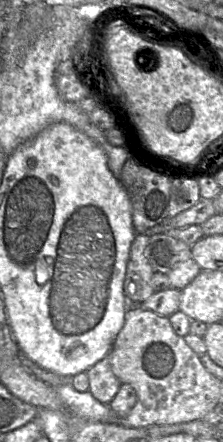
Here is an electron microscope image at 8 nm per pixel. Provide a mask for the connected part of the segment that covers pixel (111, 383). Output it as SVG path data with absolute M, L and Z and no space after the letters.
M108 356L87 371L89 391L99 402L108 405L120 389L121 382L113 373Z

